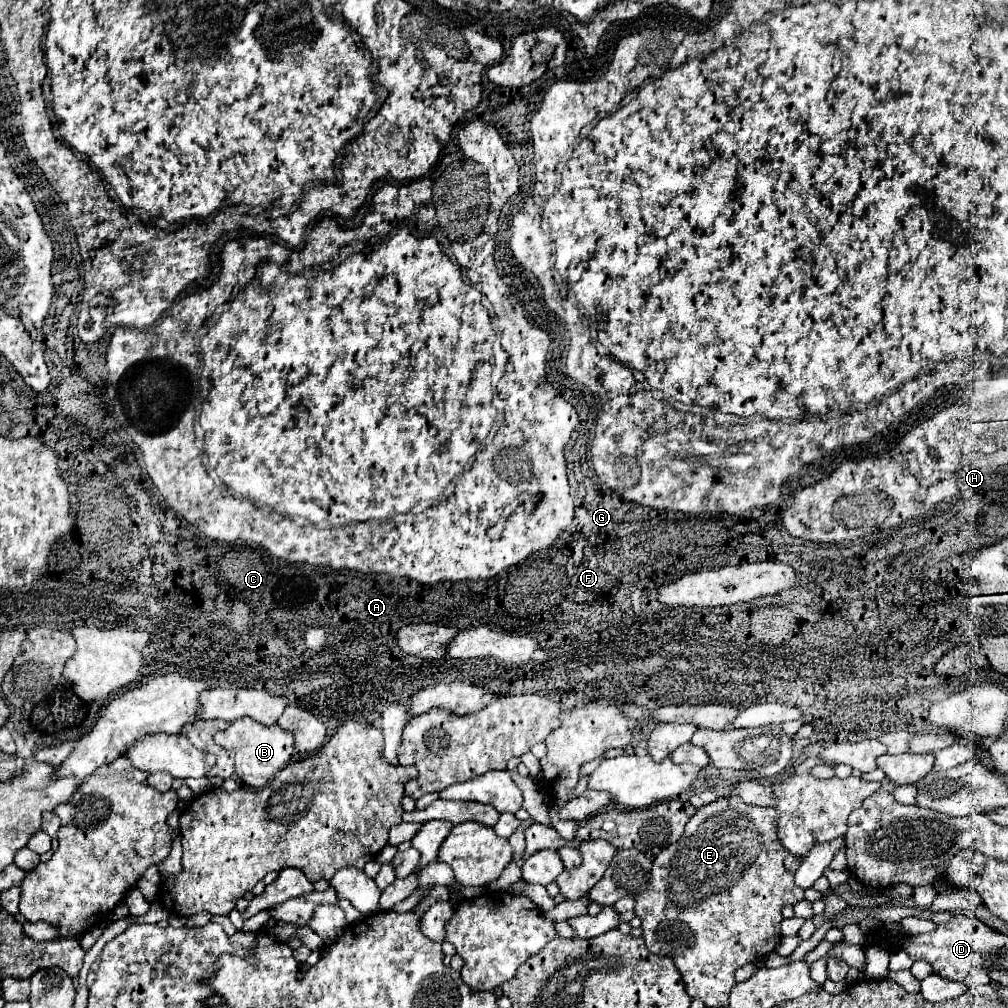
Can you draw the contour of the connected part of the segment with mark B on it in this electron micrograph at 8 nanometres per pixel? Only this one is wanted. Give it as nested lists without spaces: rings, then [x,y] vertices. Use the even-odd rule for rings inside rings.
[[[241,718],[233,722],[225,732],[215,734],[215,742],[227,750],[235,752],[235,774],[247,788],[263,788],[269,780],[285,768],[293,756],[293,734],[283,732],[277,724],[263,726],[251,718]]]

